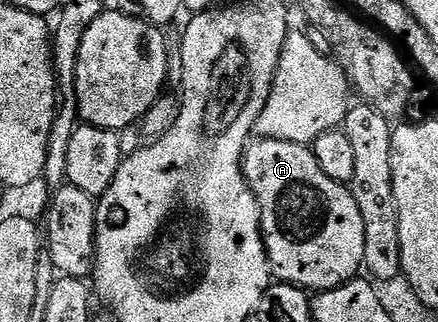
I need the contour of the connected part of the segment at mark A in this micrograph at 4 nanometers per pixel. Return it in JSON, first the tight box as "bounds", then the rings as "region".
{"bounds":[242,139,364,292],"region":[[[255,139],[242,158],[242,173],[260,206],[262,237],[275,281],[295,284],[303,290],[314,288],[318,292],[327,292],[355,279],[363,271],[364,218],[360,218],[356,198],[352,198],[347,185],[332,182],[332,178],[320,170],[320,162],[316,162],[313,151],[307,145]]]}

